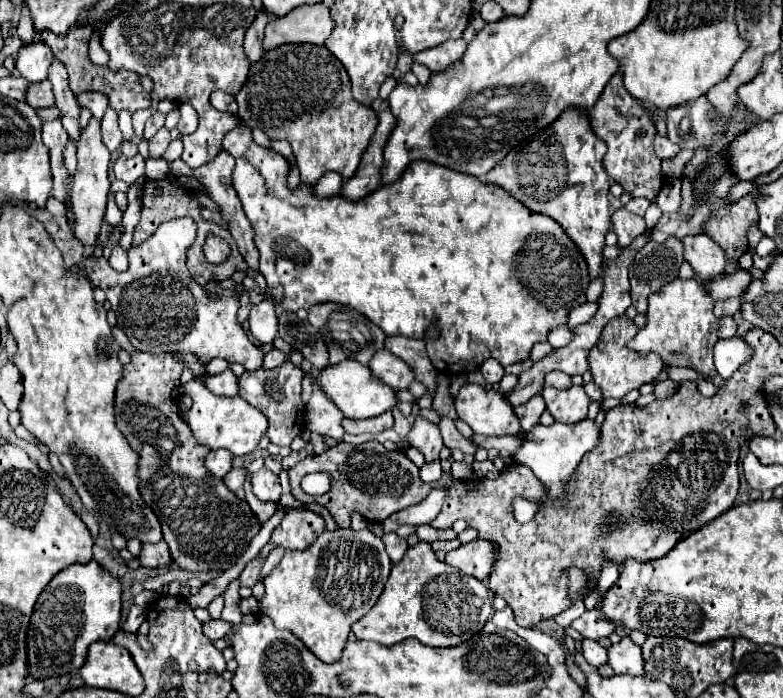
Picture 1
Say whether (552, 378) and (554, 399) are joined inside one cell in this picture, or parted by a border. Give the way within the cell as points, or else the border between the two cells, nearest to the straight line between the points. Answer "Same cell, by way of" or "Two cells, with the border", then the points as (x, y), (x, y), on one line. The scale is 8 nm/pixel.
Two cells, with the border (544, 387), (553, 387), (557, 390), (564, 390), (567, 388), (571, 388), (572, 385)

